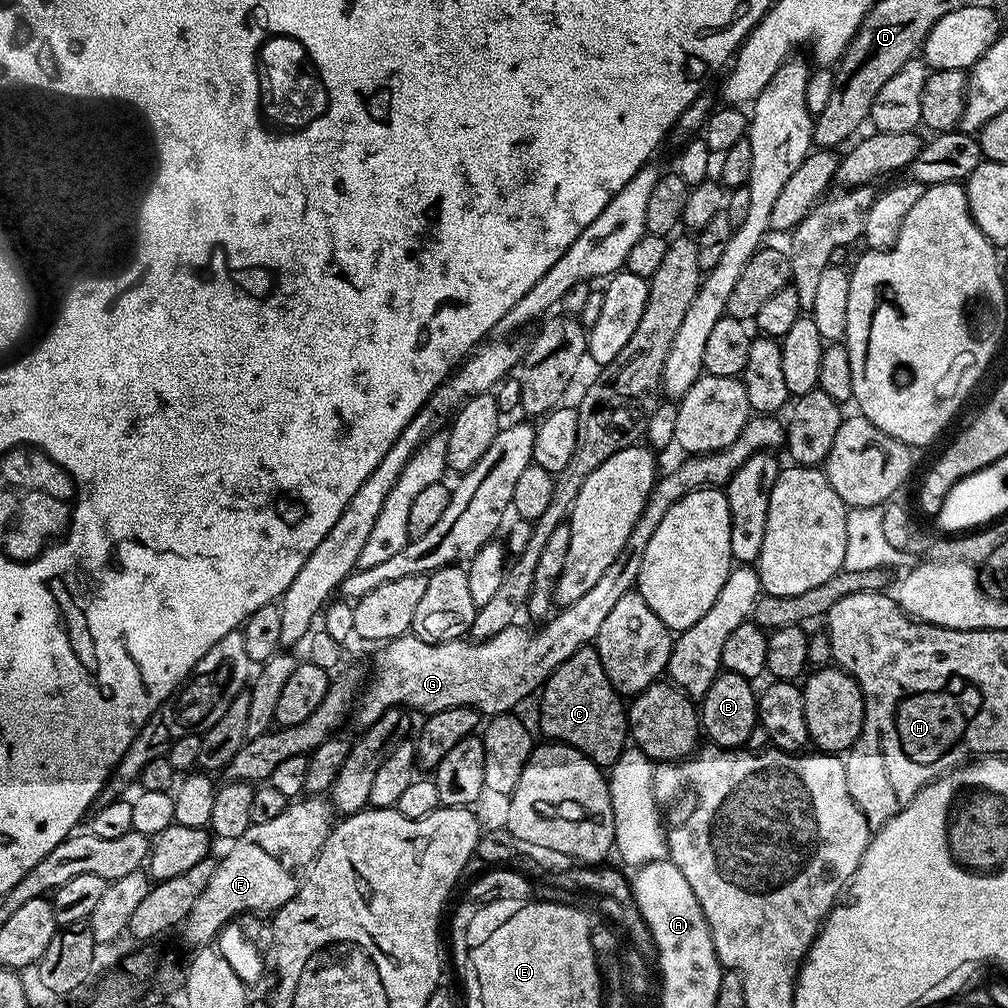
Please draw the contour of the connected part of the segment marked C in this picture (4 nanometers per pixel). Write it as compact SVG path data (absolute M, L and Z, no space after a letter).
M595 647L583 648L566 658L544 684L540 698L540 728L549 741L569 744L601 766L615 764L630 736L626 704L606 678Z

